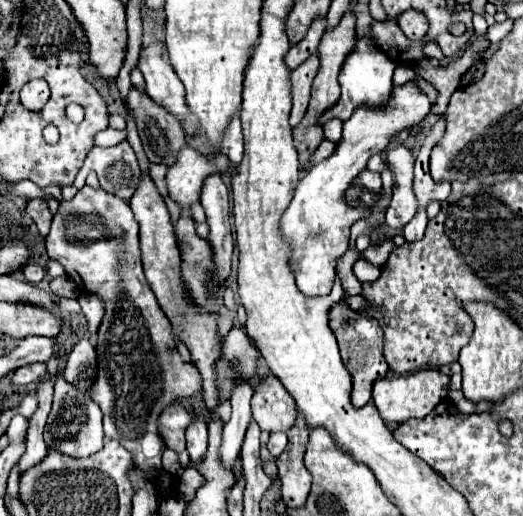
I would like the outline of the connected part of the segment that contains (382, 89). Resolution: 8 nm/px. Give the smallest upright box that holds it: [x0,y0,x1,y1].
[318,40,398,124]

